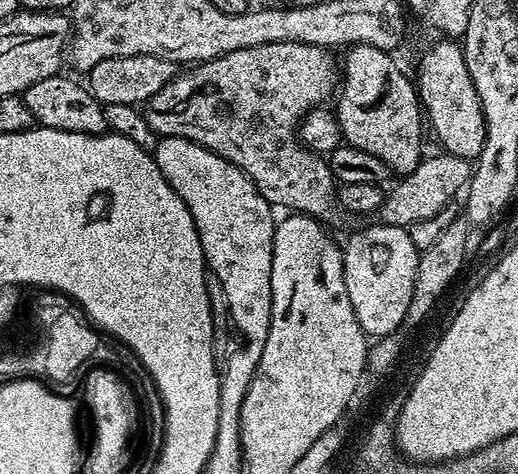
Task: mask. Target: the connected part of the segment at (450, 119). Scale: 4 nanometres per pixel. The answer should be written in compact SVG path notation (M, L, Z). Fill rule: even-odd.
M439 38L420 58L417 91L430 135L432 132L439 139L439 144L443 147L440 149L448 156L478 161L487 137L485 114L477 86L473 86L473 78L469 78L469 66L465 66L463 49L454 39Z

